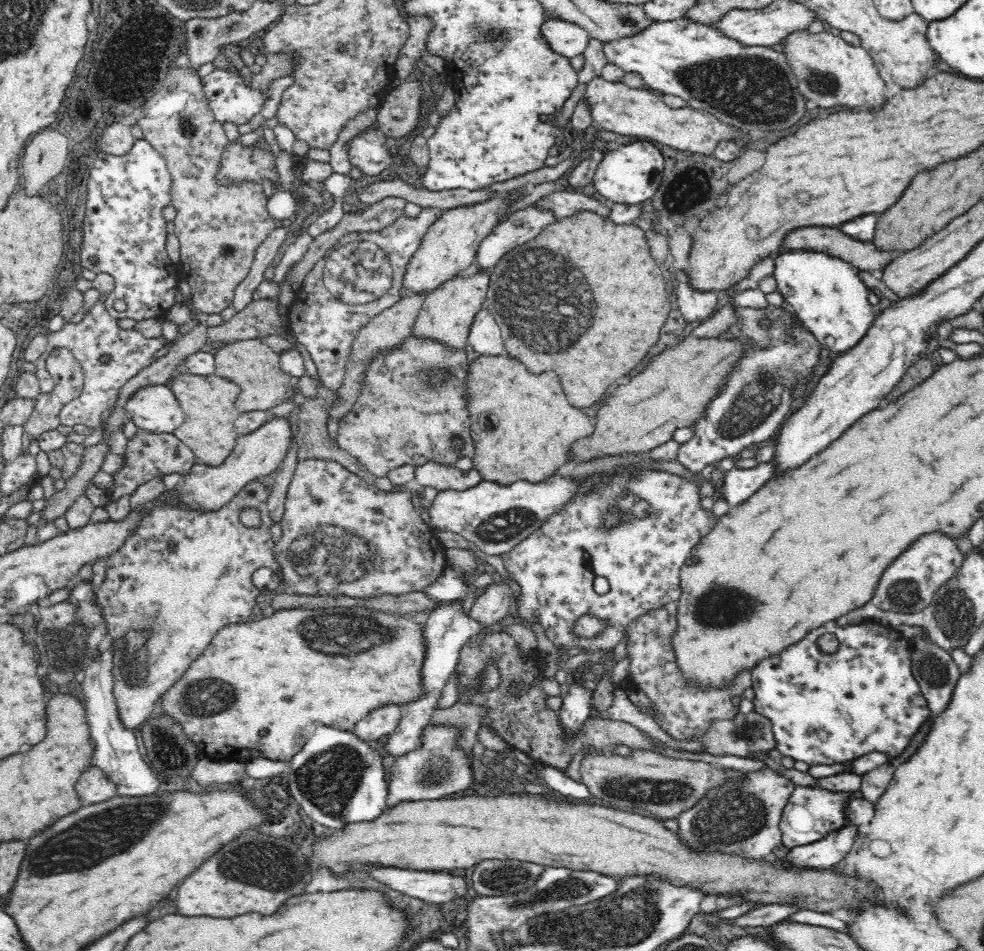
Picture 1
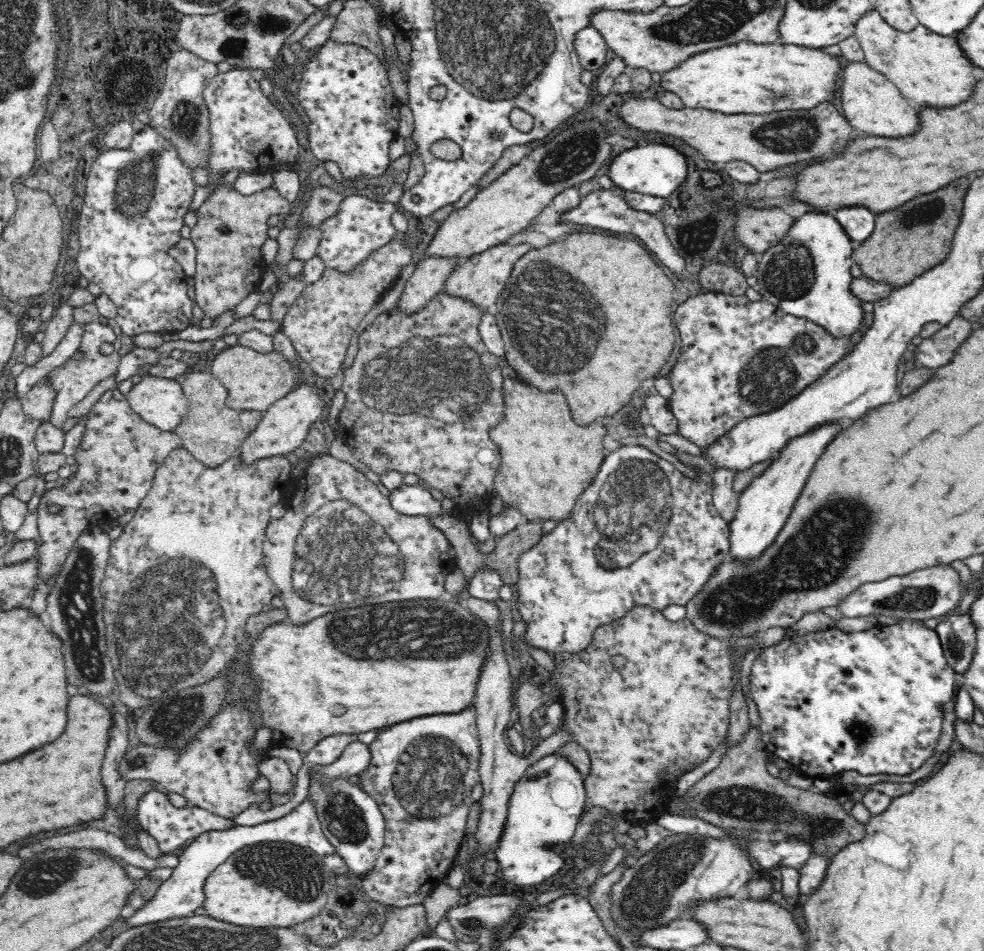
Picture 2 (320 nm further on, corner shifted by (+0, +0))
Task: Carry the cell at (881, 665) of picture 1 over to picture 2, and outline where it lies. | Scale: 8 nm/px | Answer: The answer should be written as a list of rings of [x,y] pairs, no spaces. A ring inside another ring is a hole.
[[[898,620],[893,625],[878,625],[862,632],[844,632],[842,629],[833,627],[804,636],[783,639],[780,643],[764,649],[752,662],[749,684],[752,700],[756,703],[759,712],[758,731],[761,733],[766,752],[790,762],[798,773],[816,778],[837,775],[846,770],[856,770],[862,775],[899,774],[906,776],[918,770],[936,752],[936,744],[942,736],[942,724],[944,724],[944,714],[946,714],[944,706],[955,698],[954,674],[955,670],[948,666],[940,639],[934,630],[926,628],[923,622]]]

